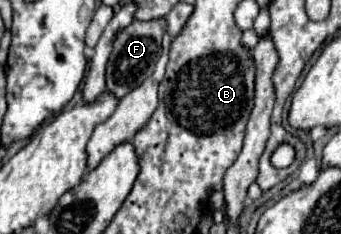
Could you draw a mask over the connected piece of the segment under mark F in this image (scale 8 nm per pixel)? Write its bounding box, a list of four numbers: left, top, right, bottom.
[106,19,166,97]

